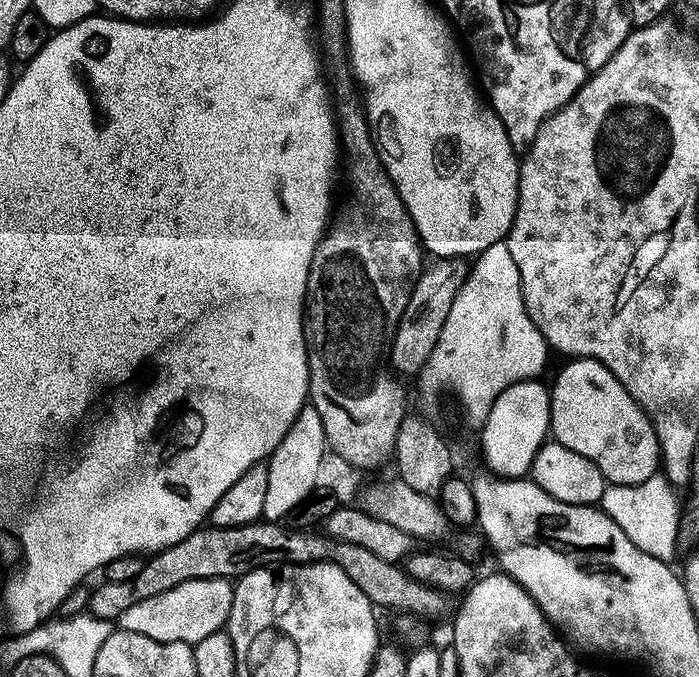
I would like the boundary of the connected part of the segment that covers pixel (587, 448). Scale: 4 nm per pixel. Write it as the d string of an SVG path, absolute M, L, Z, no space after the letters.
M596 371L600 372L564 372L557 378L556 385L551 385L551 435L555 443L582 454L582 458L590 458L590 462L598 466L608 484L646 482L658 472L662 464L660 444L656 440L656 431L652 428L649 413L637 404L612 372Z

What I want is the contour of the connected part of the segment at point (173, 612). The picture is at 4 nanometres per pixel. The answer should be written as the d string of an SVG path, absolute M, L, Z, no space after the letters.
M191 579L179 583L163 594L146 598L135 606L130 606L118 621L119 627L131 633L143 634L155 641L182 641L195 645L214 632L221 631L226 625L233 606L234 586L231 581L222 579Z

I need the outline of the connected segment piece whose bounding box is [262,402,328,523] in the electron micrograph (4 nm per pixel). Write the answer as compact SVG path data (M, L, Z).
M310 402L305 403L302 410L295 416L290 430L282 438L267 460L269 489L266 490L265 505L262 518L269 523L283 521L291 511L299 507L302 501L315 489L321 480L320 470L324 452L327 451L325 428L318 410Z

